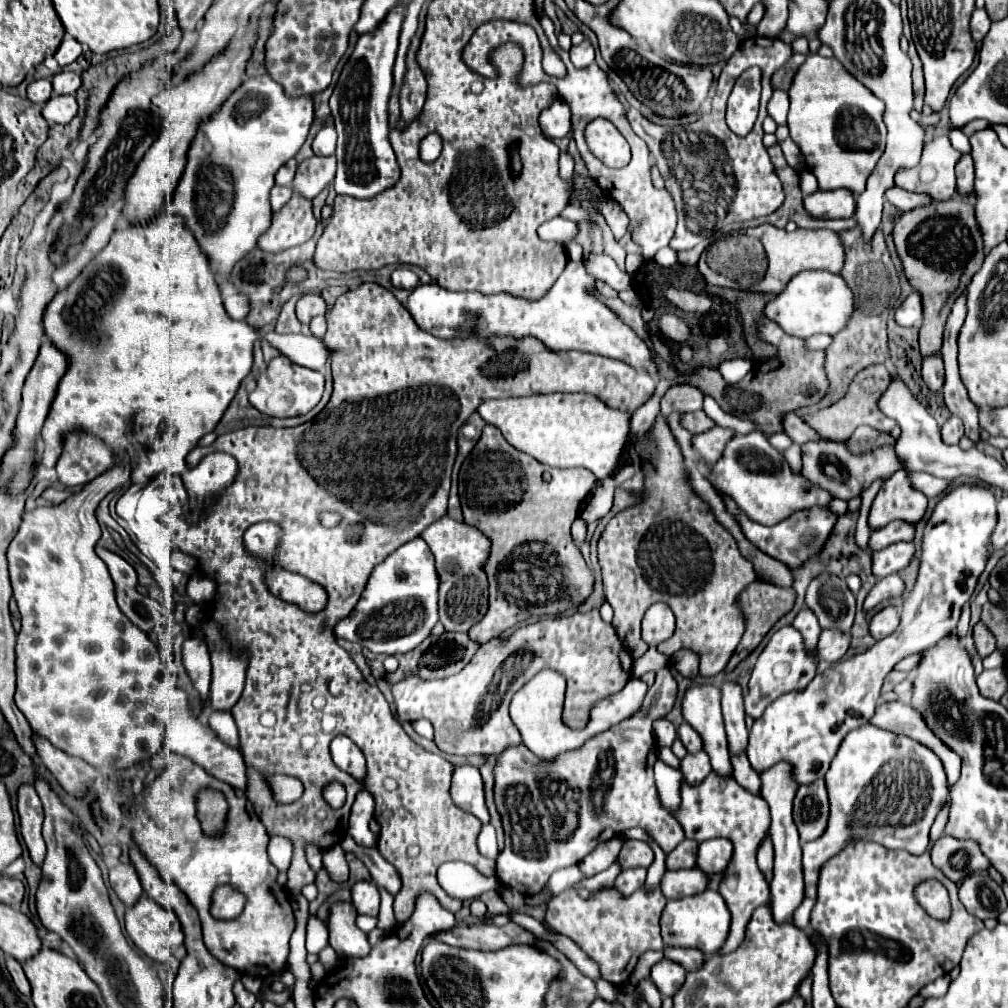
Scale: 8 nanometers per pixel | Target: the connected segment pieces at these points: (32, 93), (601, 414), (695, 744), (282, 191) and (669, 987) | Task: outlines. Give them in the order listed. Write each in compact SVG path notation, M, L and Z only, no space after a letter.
M35 80L27 88L27 98L35 104L45 104L51 98L51 82L49 80Z
M591 394L485 400L477 412L487 424L499 428L513 448L555 468L587 468L599 480L613 474L629 438L629 412L613 410Z
M683 722L683 724L677 728L677 736L679 736L679 740L683 742L683 746L687 748L687 752L697 752L697 750L703 748L703 742L701 742L699 734L697 734L687 722Z
M273 186L271 196L269 196L271 208L273 208L273 210L279 210L281 206L285 206L285 202L289 202L291 194L293 194L291 188L285 188L285 186Z
M667 958L659 960L653 968L651 968L651 980L655 982L655 986L659 988L659 992L663 996L673 996L685 982L685 974L683 966L677 962L669 962Z

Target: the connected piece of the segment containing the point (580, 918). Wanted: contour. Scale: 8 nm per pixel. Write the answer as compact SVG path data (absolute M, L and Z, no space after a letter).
M659 886L651 894L645 894L642 887L629 898L621 898L621 894L615 890L601 890L595 892L589 900L579 898L577 892L571 892L567 888L549 902L545 920L555 932L577 942L579 948L593 962L597 962L599 972L605 980L611 984L625 984L635 968L637 958L645 950L663 950L659 916L665 904L667 900L663 898Z

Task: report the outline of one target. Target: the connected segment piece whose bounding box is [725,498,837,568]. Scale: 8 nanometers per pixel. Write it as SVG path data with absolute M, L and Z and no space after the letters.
M725 498L725 504L727 504L727 510L729 510L729 512L737 518L737 522L741 524L745 536L747 536L761 552L765 552L765 554L781 560L781 562L783 562L785 566L789 566L789 568L797 568L797 566L801 566L809 556L817 554L817 552L821 550L825 538L829 536L829 530L833 528L833 522L837 520L837 518L831 516L825 508L811 508L811 510L809 510L809 522L805 520L803 530L789 530L787 526L771 526L771 528L767 528L767 526L761 526L761 524L757 524L757 522L753 522L753 520L745 518L745 514L741 514L741 510L737 510L737 506L735 506L733 500Z

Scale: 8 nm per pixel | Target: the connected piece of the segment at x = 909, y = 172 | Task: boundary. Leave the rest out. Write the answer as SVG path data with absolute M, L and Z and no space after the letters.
M939 136L925 144L921 162L915 168L897 170L895 174L895 186L901 186L903 190L915 192L915 194L927 194L933 202L949 200L955 194L955 166L959 162L961 154L951 146L947 136Z

